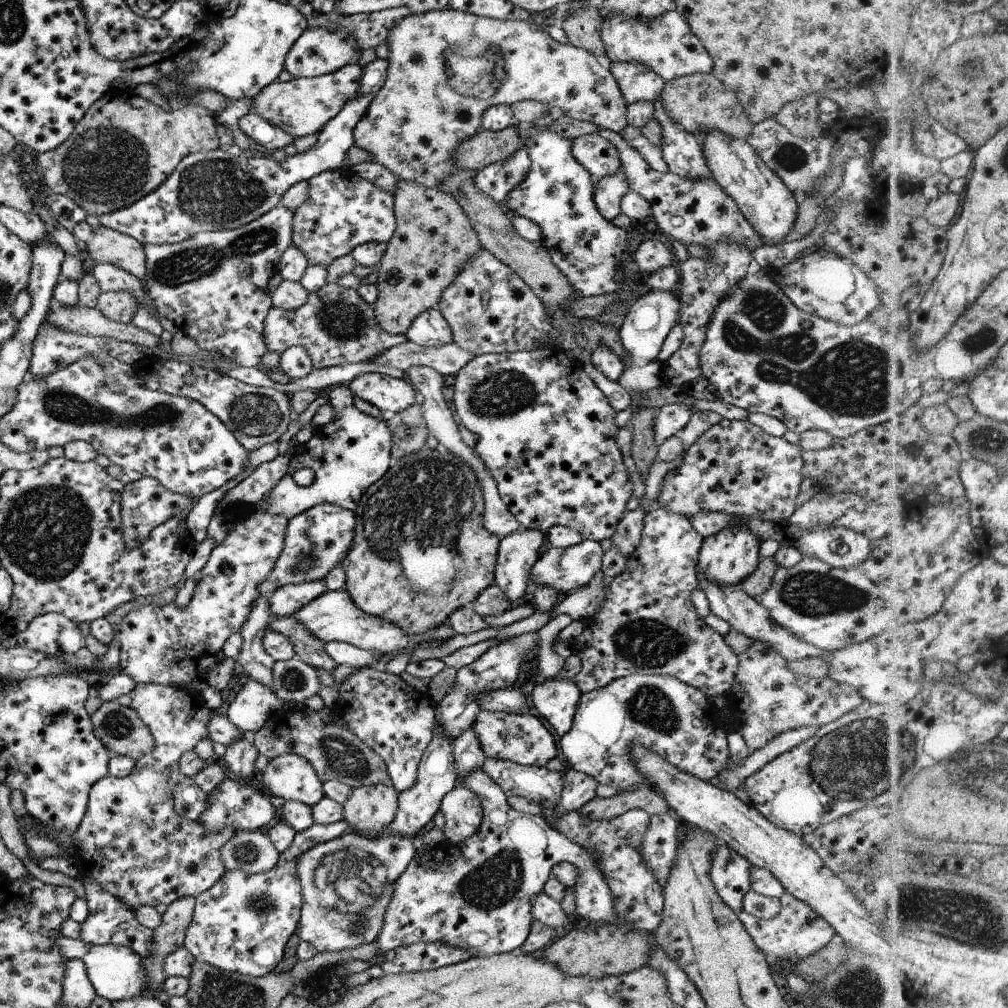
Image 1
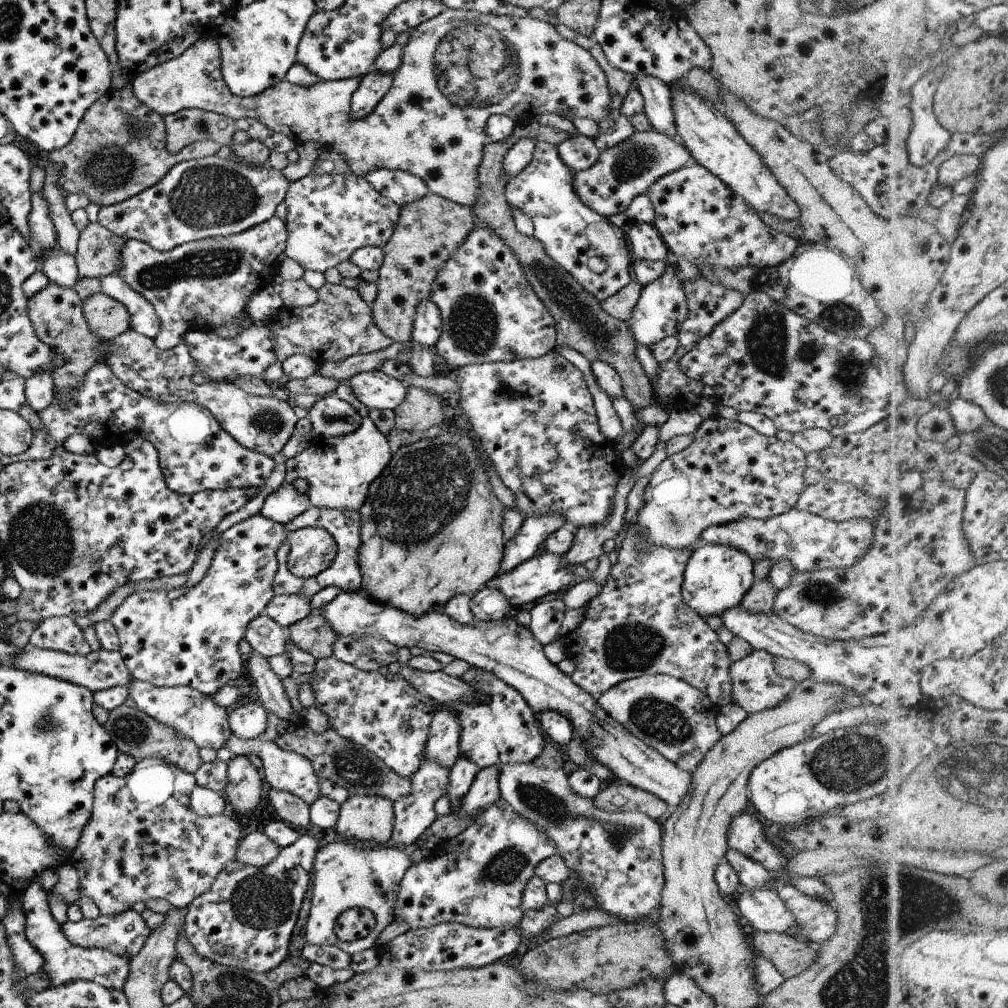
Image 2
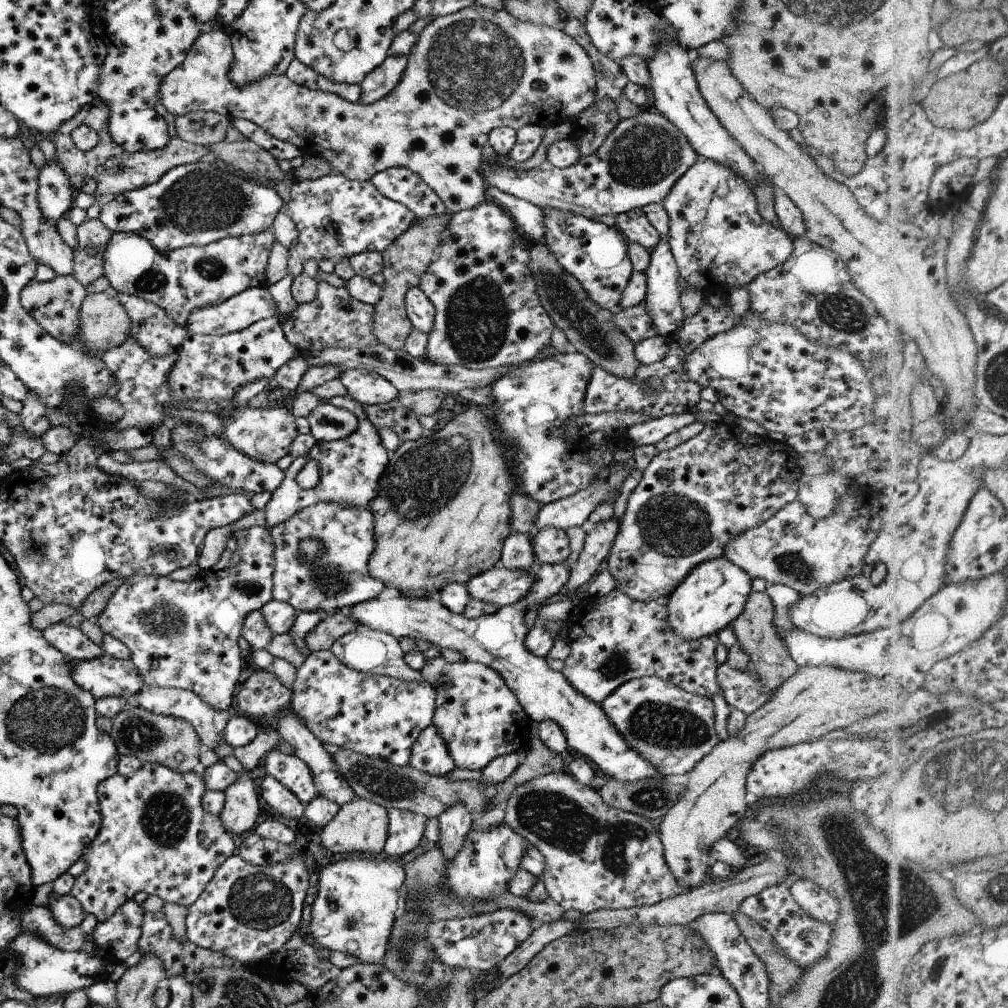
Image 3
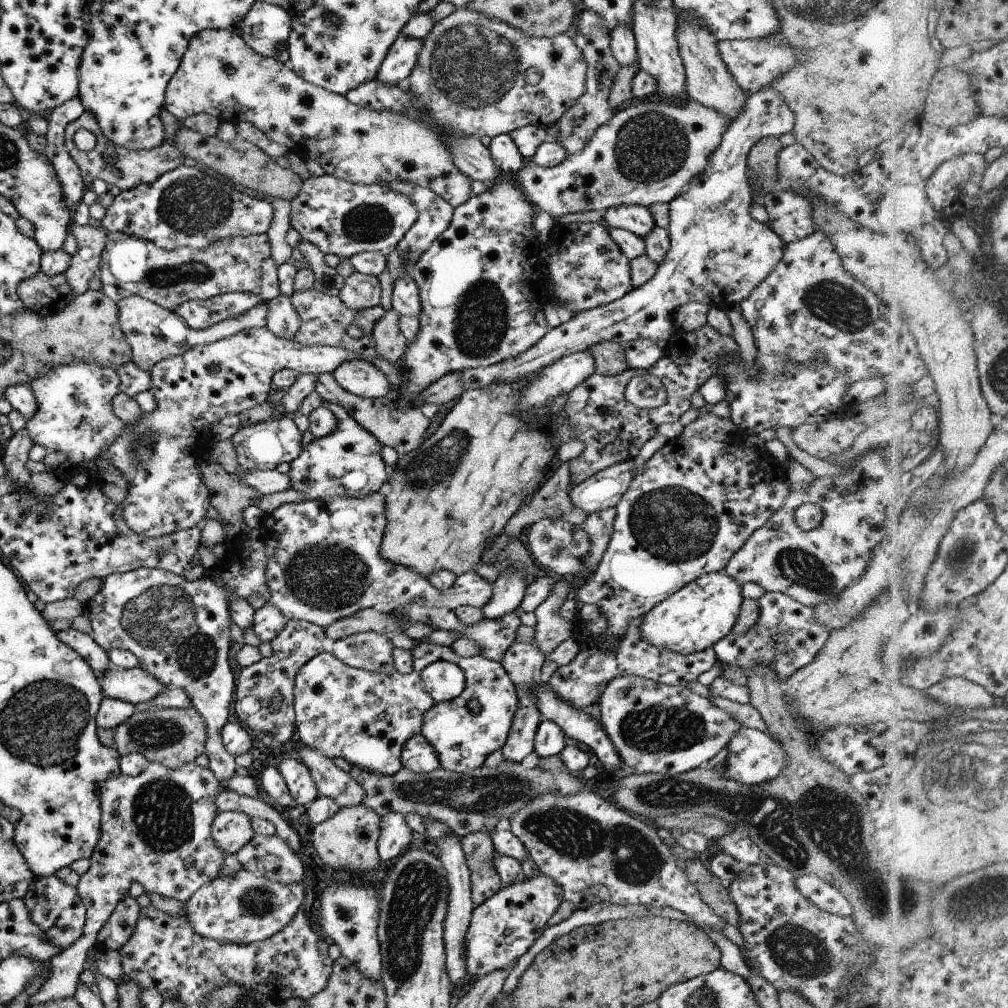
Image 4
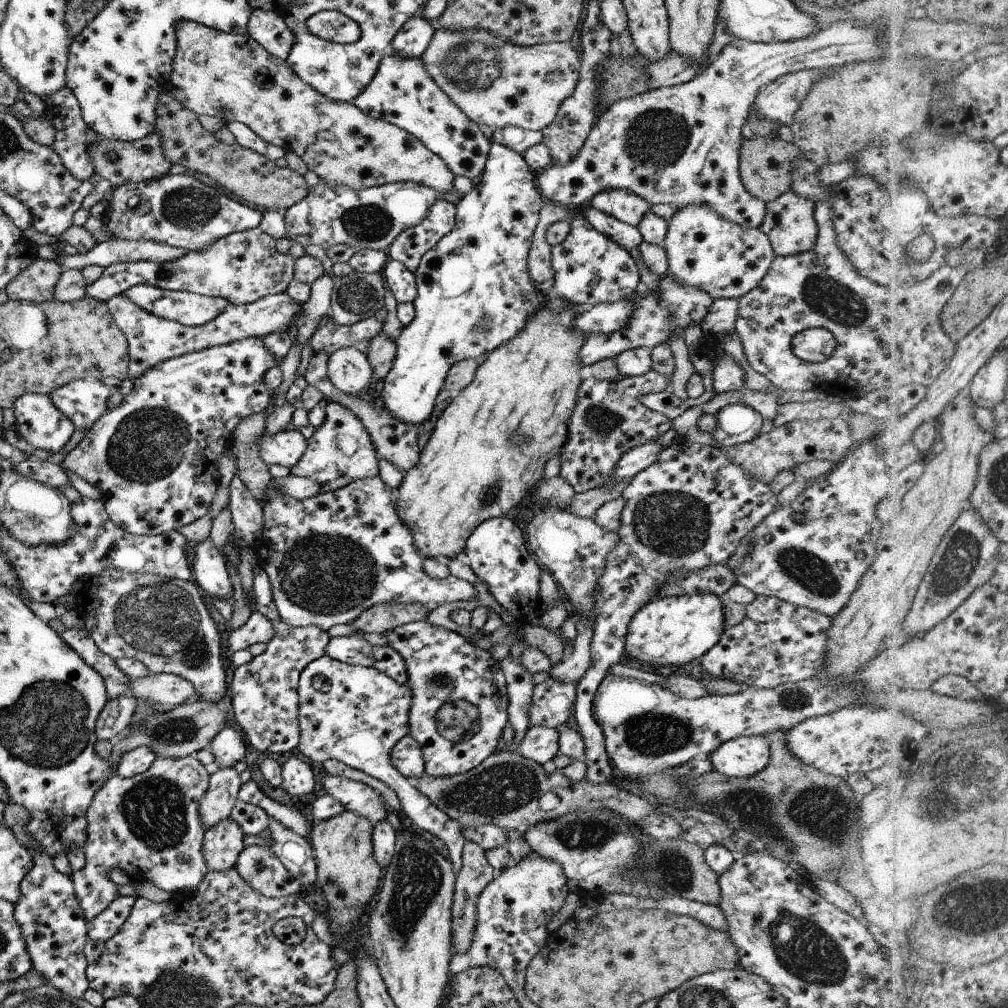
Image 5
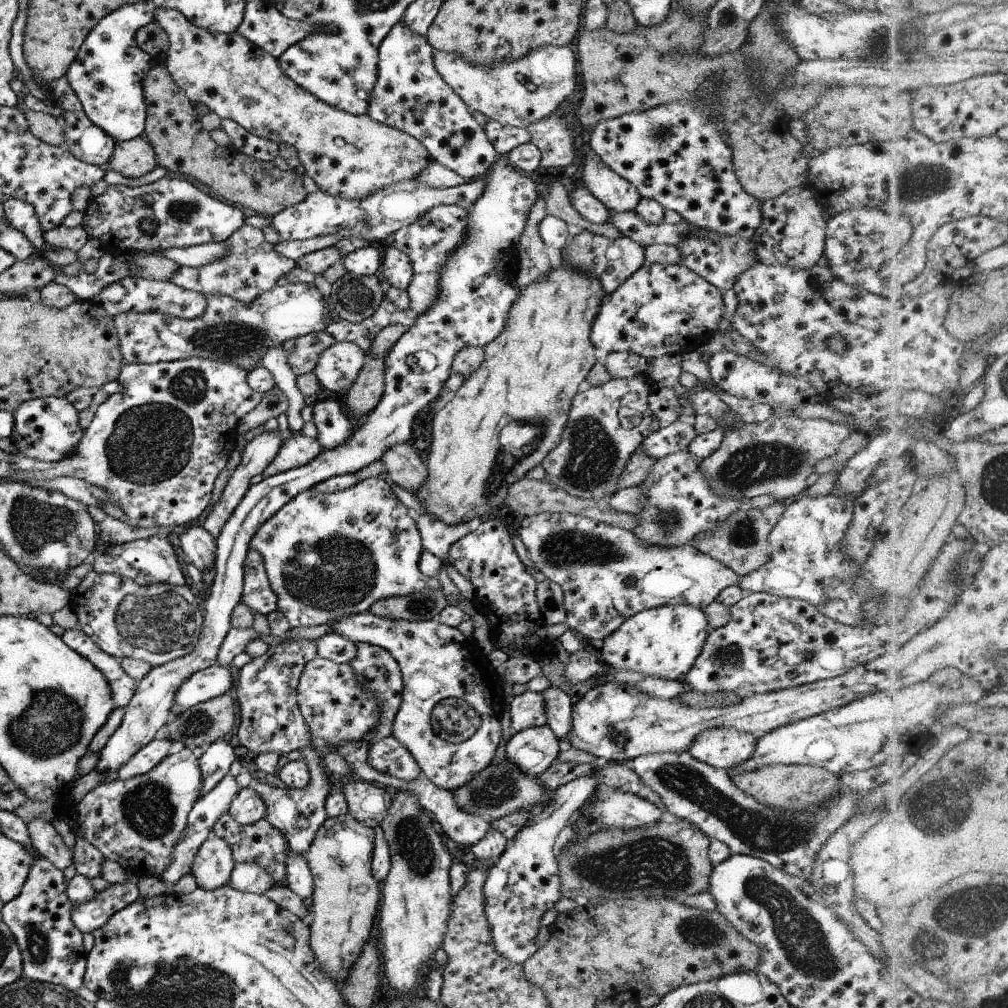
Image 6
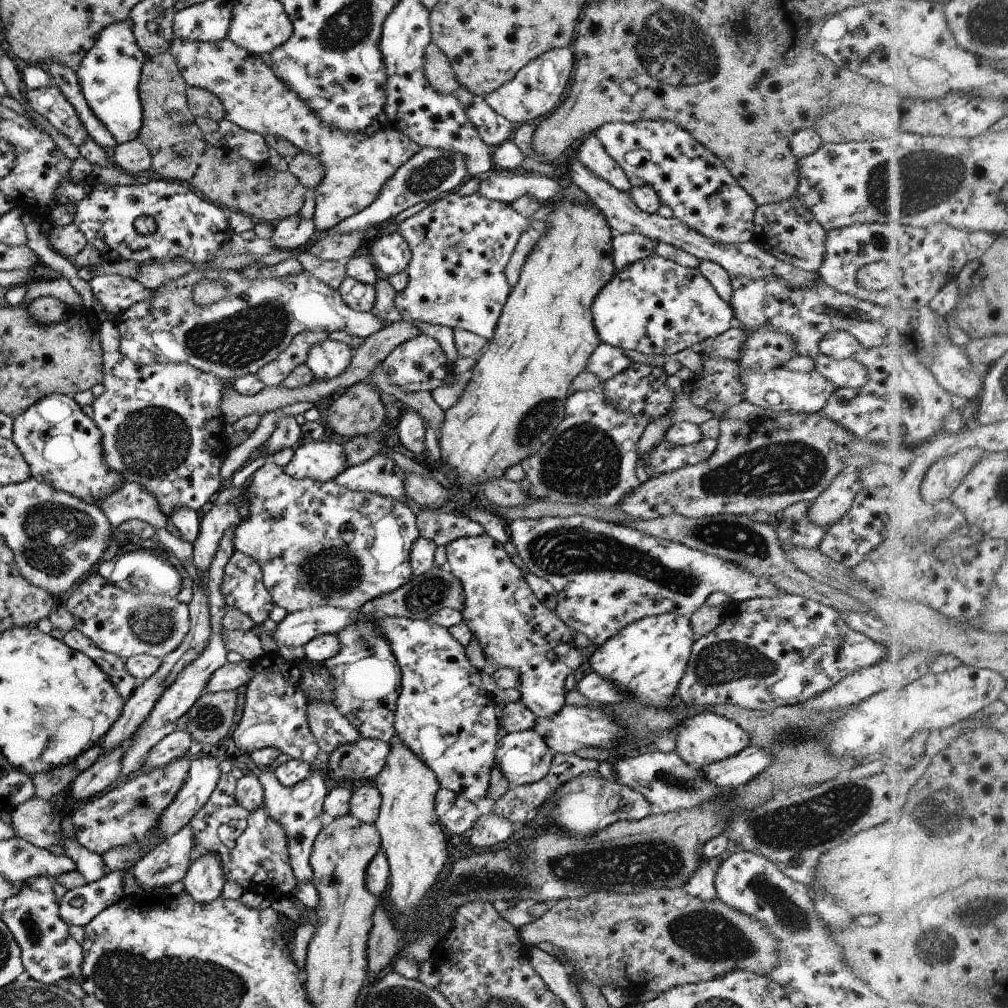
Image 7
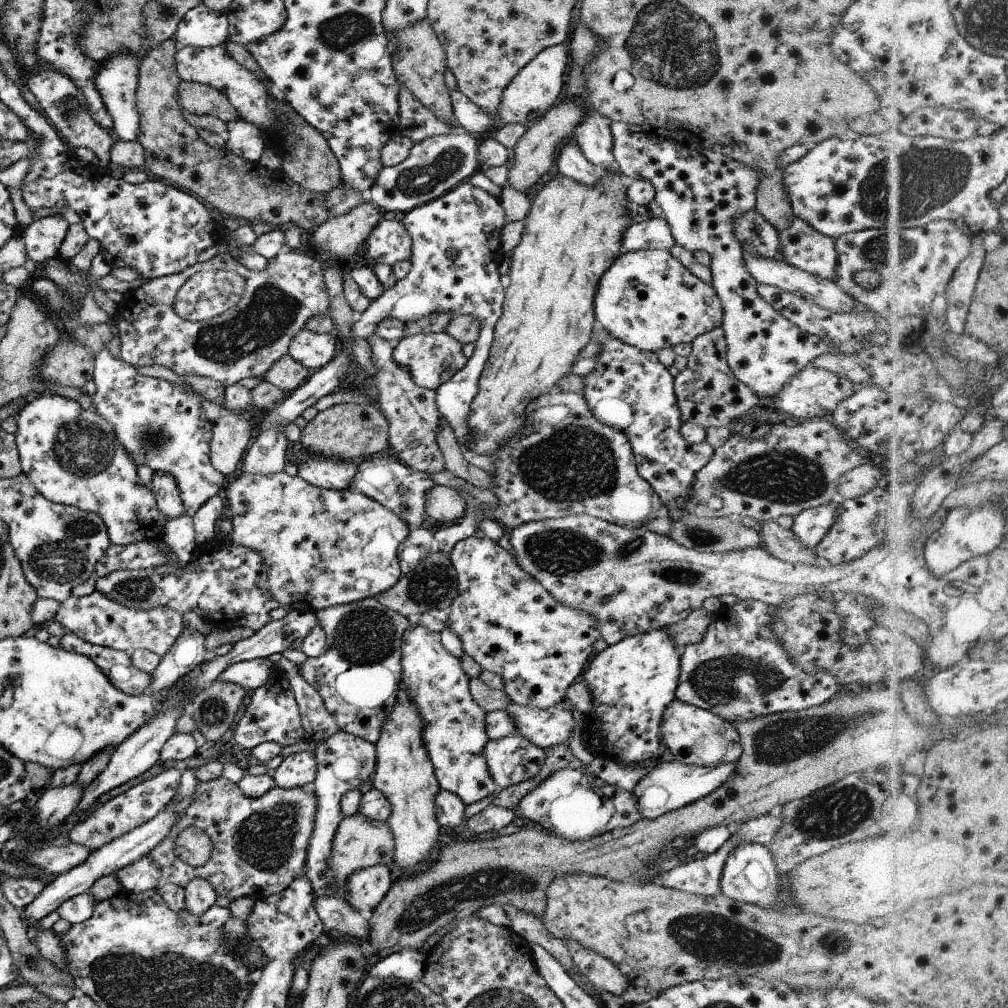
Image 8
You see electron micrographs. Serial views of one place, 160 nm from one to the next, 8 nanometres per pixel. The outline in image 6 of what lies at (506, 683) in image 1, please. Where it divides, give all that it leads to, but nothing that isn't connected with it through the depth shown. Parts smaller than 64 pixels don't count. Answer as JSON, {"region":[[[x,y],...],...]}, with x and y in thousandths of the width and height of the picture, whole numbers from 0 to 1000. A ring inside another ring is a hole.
{"region":[[[390,730],[367,736],[363,754],[367,762],[388,772],[408,775],[418,770],[412,752]]]}

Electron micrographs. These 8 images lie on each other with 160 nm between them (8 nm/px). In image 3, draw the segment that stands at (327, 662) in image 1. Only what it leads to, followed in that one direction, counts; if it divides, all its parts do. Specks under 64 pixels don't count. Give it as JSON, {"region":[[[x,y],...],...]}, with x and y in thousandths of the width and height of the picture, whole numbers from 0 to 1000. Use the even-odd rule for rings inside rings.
{"region":[[[340,605],[328,608],[319,613],[309,627],[305,627],[301,631],[303,643],[306,648],[325,645],[332,635],[350,627],[354,621],[354,617],[350,613],[346,613],[346,609],[342,609]]]}

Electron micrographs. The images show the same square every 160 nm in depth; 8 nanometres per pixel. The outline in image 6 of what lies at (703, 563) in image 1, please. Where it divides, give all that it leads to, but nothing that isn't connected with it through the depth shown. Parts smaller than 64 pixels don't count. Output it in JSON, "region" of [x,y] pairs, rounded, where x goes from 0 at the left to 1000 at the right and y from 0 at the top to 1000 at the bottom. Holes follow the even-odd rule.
{"region":[[[684,599],[654,601],[632,607],[620,615],[597,635],[593,649],[597,658],[609,666],[620,665],[660,675],[673,675],[679,672],[689,653],[695,649],[701,631],[701,613],[695,603]]]}

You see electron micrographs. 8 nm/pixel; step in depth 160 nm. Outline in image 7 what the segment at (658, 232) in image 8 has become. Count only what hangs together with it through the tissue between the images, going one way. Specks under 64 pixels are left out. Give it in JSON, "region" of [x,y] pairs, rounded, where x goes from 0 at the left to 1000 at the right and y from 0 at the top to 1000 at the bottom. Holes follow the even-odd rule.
{"region":[[[609,231],[607,235],[607,259],[612,269],[621,262],[644,254],[652,242],[634,231]]]}

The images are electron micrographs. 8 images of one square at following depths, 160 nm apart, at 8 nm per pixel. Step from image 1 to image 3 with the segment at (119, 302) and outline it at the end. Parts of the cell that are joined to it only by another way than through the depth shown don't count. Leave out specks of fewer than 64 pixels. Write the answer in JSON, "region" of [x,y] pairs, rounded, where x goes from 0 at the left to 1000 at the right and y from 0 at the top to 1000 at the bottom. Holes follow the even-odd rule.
{"region":[[[108,289],[85,292],[78,306],[76,337],[90,349],[105,349],[128,333],[130,317]]]}

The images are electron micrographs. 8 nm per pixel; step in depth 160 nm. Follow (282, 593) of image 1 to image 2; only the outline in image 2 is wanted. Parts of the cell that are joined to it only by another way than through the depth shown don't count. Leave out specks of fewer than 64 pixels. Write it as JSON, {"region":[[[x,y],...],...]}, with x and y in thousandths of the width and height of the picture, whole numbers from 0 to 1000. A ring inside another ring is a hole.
{"region":[[[294,589],[271,590],[262,601],[261,607],[279,623],[284,624],[309,607],[306,595]]]}

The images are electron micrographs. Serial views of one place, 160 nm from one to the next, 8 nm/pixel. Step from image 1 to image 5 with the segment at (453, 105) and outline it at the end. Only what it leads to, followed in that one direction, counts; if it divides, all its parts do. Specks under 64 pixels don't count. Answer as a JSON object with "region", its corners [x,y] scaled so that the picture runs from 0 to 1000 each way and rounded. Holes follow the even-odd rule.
{"region":[[[183,20],[175,24],[175,51],[168,72],[168,92],[182,106],[196,114],[214,115],[224,123],[237,120],[259,139],[289,149],[301,160],[306,170],[313,172],[327,186],[342,186],[357,189],[382,182],[410,180],[412,183],[439,189],[448,187],[450,174],[441,162],[426,151],[414,137],[380,118],[358,111],[352,104],[326,99],[303,83],[283,61],[268,55],[244,33],[224,33]],[[433,29],[417,59],[430,81],[472,124],[482,123],[490,128],[509,124],[526,130],[536,130],[551,117],[555,104],[570,87],[575,66],[575,56],[563,41],[515,46],[477,29],[452,33]]]}

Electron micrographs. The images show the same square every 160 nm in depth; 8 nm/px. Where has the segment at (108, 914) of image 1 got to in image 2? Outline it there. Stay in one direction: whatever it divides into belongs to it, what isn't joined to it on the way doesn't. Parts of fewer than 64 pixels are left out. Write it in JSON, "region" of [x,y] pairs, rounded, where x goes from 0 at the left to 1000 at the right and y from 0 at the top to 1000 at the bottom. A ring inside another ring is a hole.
{"region":[[[132,901],[112,909],[97,908],[93,913],[80,911],[73,916],[64,914],[59,917],[59,919],[63,931],[71,938],[85,941],[104,941],[111,944],[113,947],[123,948],[127,951],[138,944],[140,938],[149,926],[140,908]]]}

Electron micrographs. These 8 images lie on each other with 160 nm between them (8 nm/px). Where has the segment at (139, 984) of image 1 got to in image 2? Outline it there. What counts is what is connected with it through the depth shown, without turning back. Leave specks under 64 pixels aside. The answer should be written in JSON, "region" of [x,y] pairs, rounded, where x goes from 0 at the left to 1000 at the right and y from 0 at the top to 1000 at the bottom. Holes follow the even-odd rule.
{"region":[[[37,871],[29,875],[23,882],[21,902],[24,905],[24,928],[27,935],[41,947],[43,955],[40,961],[46,966],[49,979],[75,973],[92,973],[104,980],[119,981],[126,968],[127,950],[113,947],[104,941],[89,940],[71,938],[62,928],[60,919],[52,911],[47,893],[48,887],[41,881]]]}

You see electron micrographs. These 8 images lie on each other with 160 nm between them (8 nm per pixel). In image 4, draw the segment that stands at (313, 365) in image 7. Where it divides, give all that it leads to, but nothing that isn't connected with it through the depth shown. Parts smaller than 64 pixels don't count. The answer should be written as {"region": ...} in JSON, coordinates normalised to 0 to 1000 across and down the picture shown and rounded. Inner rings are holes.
{"region":[[[360,356],[340,358],[328,371],[340,387],[355,394],[381,394],[387,383],[383,373],[370,360]]]}

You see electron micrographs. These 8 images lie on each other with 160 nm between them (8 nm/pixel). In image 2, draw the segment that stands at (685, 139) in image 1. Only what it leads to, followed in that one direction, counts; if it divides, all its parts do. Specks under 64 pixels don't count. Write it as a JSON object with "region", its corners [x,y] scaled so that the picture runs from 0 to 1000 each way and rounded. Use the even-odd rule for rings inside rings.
{"region":[[[636,73],[630,75],[628,84],[637,95],[639,103],[637,110],[648,129],[673,138],[667,120],[668,112],[663,85],[649,75]]]}

